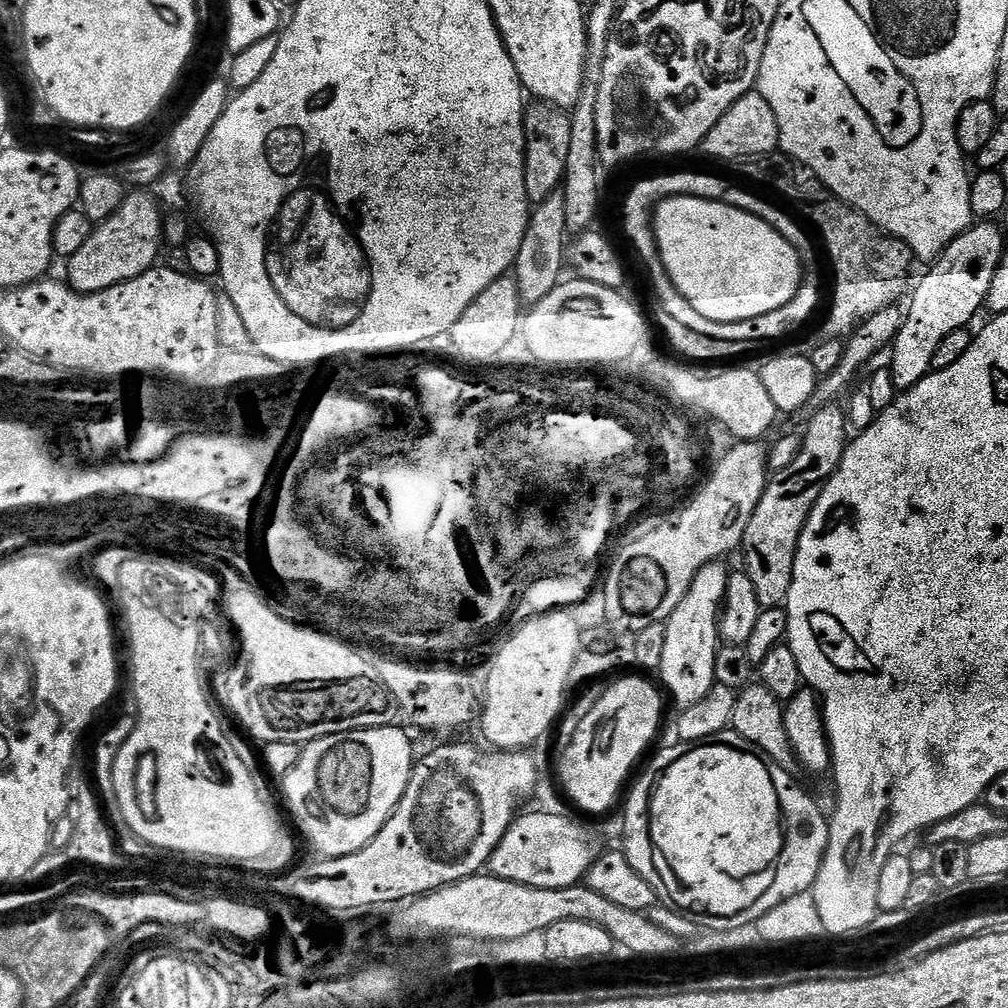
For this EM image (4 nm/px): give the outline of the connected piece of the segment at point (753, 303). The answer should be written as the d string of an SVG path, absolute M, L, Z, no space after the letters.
M670 196L655 205L652 230L656 233L656 245L664 268L670 274L674 286L690 302L702 318L710 318L719 324L742 322L758 318L758 314L770 314L778 306L786 306L800 289L802 261L796 248L778 230L774 230L762 218L741 208L725 204L723 200L703 200L697 196Z

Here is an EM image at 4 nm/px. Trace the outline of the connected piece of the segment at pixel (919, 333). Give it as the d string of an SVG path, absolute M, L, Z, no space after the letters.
M976 222L963 232L943 254L937 256L932 268L911 289L912 301L908 312L903 313L900 329L890 345L892 362L890 369L897 390L914 387L933 371L934 350L938 350L942 338L954 334L954 330L968 328L971 320L985 307L994 274L1000 260L1006 255L1004 236L992 222Z

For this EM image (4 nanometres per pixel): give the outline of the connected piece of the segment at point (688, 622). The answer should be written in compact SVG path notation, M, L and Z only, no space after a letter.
M717 562L702 566L678 610L670 614L665 623L665 645L658 676L664 679L663 687L680 703L681 709L689 708L694 702L702 702L706 694L716 685L714 662L716 651L722 647L718 621L722 615L722 605L730 575L727 563Z

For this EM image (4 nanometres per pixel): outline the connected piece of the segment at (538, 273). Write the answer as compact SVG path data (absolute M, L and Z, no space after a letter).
M563 191L555 192L546 198L545 202L535 205L531 211L526 234L518 250L518 258L512 267L520 300L525 307L530 308L537 304L561 283L562 270L564 271L566 266L567 229Z

